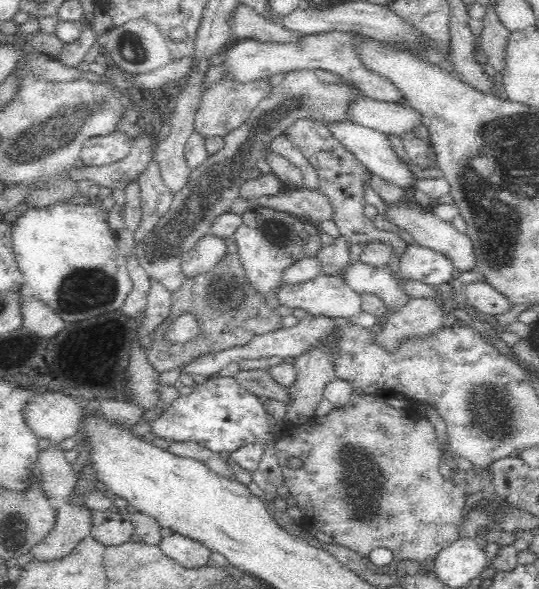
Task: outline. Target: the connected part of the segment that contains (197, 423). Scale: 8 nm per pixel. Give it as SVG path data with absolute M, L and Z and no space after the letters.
M212 375L203 384L198 384L188 395L180 393L179 396L168 405L166 411L153 421L150 430L160 438L168 438L173 441L190 441L208 447L215 453L232 452L248 443L265 443L270 435L270 423L265 407L257 395L242 389L233 377Z

